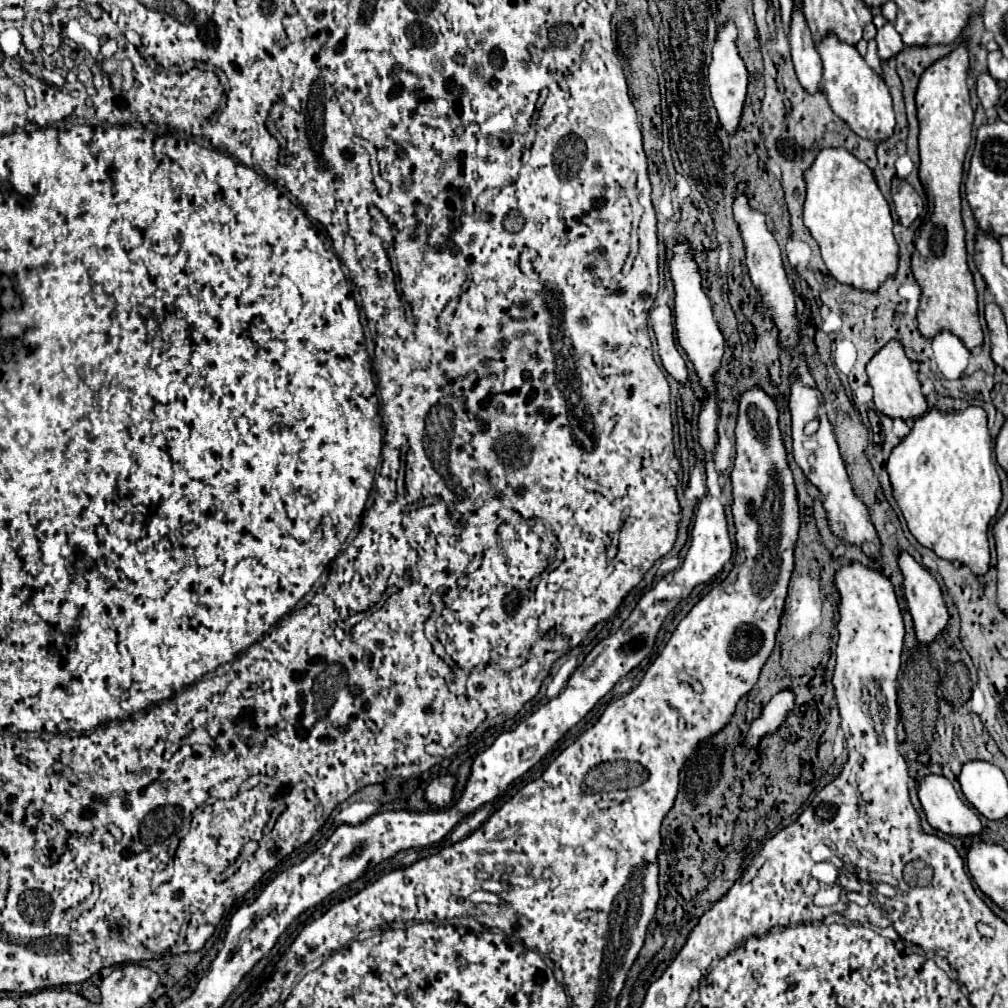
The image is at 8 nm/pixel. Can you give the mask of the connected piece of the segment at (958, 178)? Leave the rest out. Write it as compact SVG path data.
M958 46L948 58L942 58L940 62L934 62L920 78L920 86L916 92L915 100L918 106L918 121L920 132L919 142L919 178L924 187L928 186L934 194L934 206L931 196L927 197L927 214L934 214L928 222L922 224L918 238L916 238L916 250L912 254L912 272L916 282L922 288L920 308L918 308L918 330L924 338L932 340L936 334L948 330L954 336L958 336L968 350L974 350L982 346L982 328L978 320L978 294L974 288L972 272L968 268L966 258L966 246L964 246L964 226L960 216L960 182L962 182L962 162L966 156L966 150L970 146L970 128L972 128L972 106L970 106L970 94L968 94L968 52L966 46Z

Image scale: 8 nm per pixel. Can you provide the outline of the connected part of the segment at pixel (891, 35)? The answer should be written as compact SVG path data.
M890 22L878 30L876 44L878 44L880 60L890 60L892 56L896 56L904 48L900 34L894 30L894 24L890 24Z

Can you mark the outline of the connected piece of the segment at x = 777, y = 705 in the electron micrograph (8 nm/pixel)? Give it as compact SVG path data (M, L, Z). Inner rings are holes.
M784 688L774 694L770 702L762 708L760 716L750 724L750 730L746 734L746 748L756 750L764 736L778 732L778 728L786 722L786 716L794 710L794 702L796 694L790 688Z

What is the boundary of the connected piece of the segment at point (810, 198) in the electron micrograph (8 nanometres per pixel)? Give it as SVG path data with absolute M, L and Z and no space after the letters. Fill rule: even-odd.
M820 150L806 176L804 224L818 242L830 274L856 290L876 294L878 288L896 274L900 248L892 234L892 214L886 198L878 190L872 170L848 150Z

